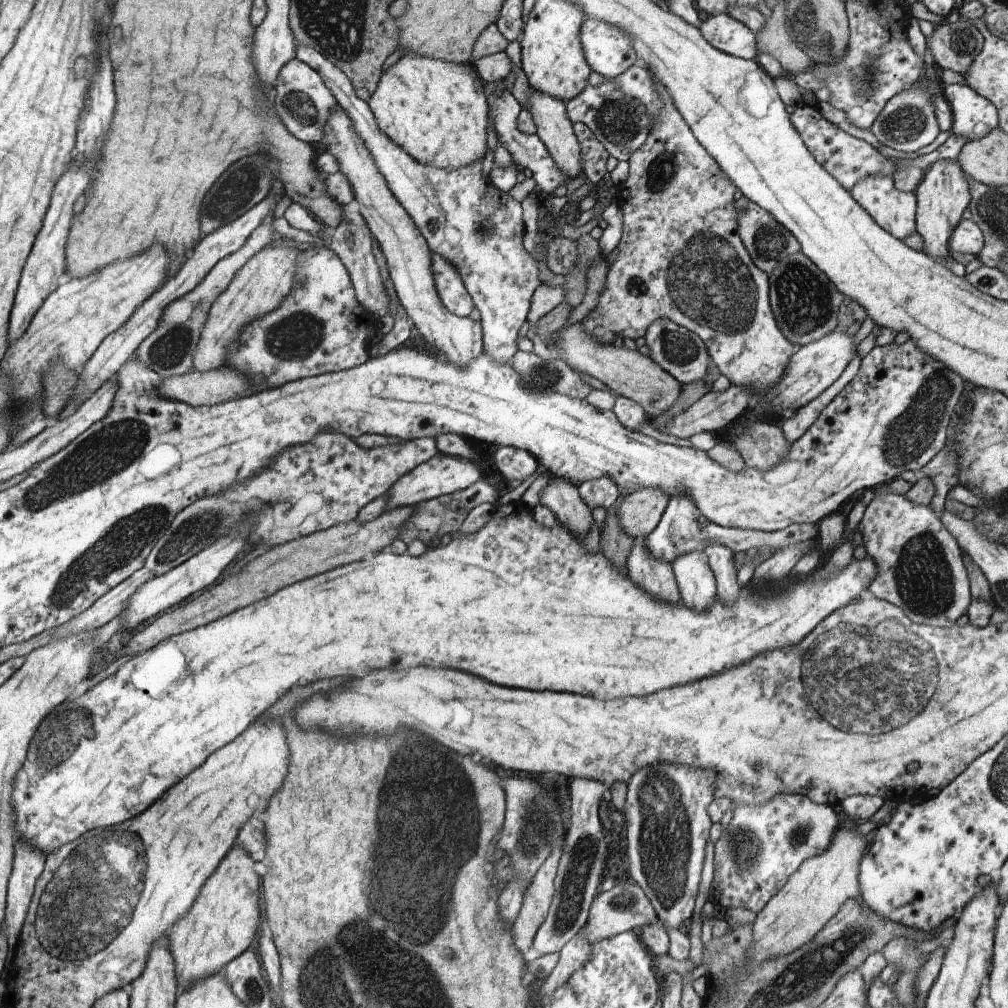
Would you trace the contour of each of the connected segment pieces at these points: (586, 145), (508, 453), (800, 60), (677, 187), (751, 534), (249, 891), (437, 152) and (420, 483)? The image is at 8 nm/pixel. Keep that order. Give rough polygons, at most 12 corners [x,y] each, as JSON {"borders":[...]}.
{"borders":[[[584,123],[573,129],[583,173],[594,186],[606,176],[608,151]],[[498,447],[490,455],[495,473],[526,480],[539,462],[516,447]],[[775,6],[755,34],[757,52],[788,76],[815,64],[788,32],[786,6]],[[663,106],[618,184],[618,256],[580,324],[667,318],[732,385],[794,345],[737,231],[737,186]],[[684,493],[643,540],[660,562],[712,545],[734,553],[818,541],[819,524],[776,532],[711,523]],[[236,846],[168,932],[180,986],[252,944],[260,880]],[[408,53],[370,107],[412,158],[441,169],[488,150],[472,63]],[[438,452],[386,492],[389,511],[467,489],[472,461]]]}

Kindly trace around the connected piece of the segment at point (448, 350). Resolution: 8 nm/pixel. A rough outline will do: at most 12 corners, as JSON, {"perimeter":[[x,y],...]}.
{"perimeter":[[339,104],[322,142],[337,158],[390,280],[424,340],[466,367],[481,321],[435,286],[427,239]]}

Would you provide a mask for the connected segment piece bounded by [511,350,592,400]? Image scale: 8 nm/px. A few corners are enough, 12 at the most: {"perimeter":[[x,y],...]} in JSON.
{"perimeter":[[517,350],[511,365],[528,391],[584,400],[592,390],[560,358]]}

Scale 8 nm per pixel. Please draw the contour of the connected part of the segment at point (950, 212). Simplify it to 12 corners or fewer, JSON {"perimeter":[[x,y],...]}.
{"perimeter":[[955,159],[927,168],[914,193],[916,228],[933,260],[970,204]]}

